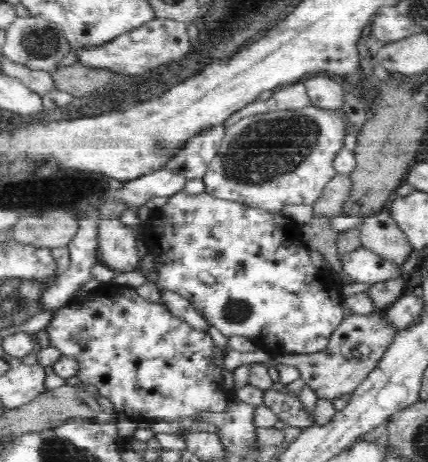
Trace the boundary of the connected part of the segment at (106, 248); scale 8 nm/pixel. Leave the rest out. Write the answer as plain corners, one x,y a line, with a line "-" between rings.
100,216
98,259
117,274
136,271
142,264
136,245
142,235
136,235
134,229
124,225
122,219
104,219

